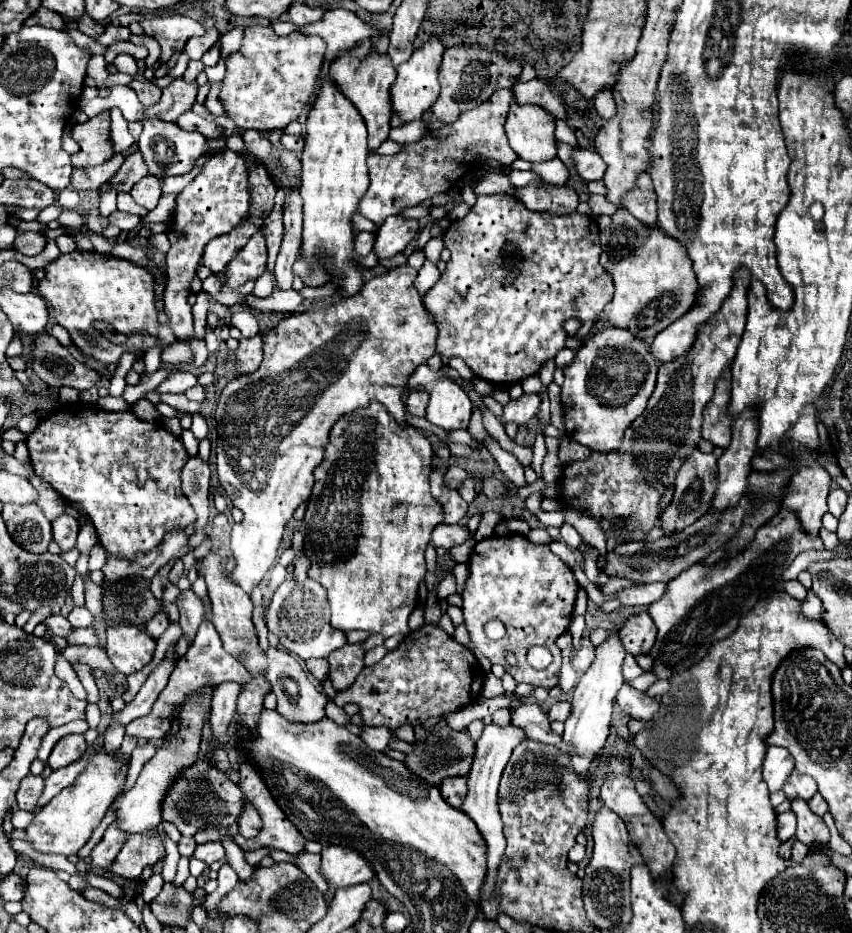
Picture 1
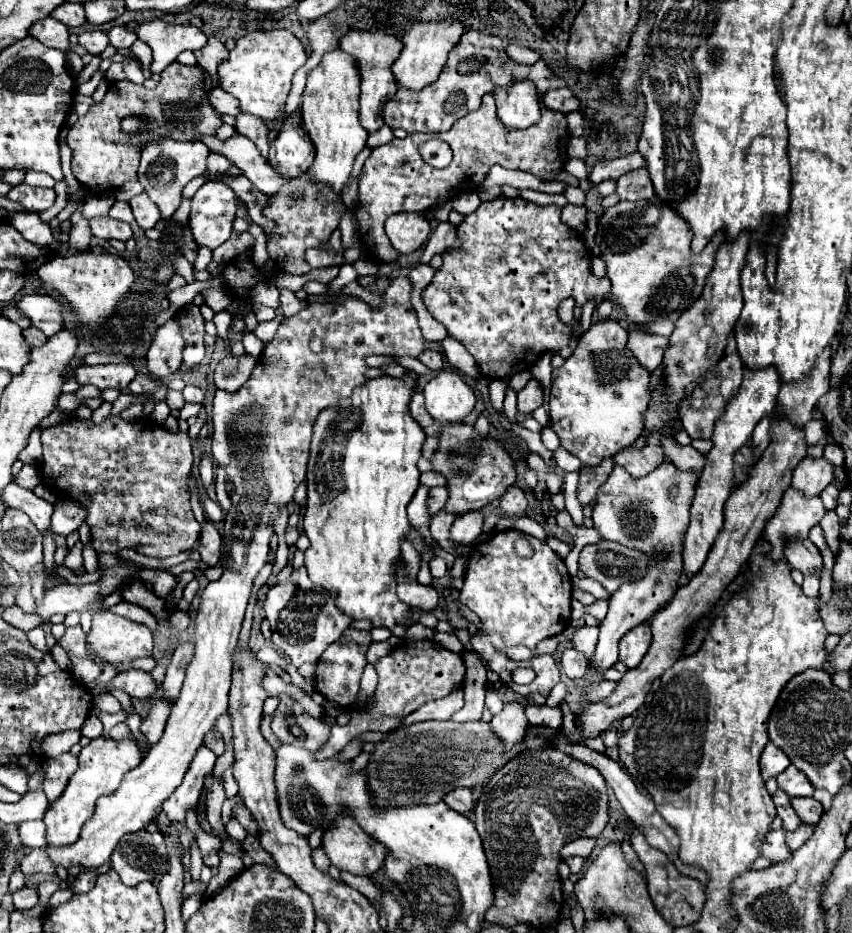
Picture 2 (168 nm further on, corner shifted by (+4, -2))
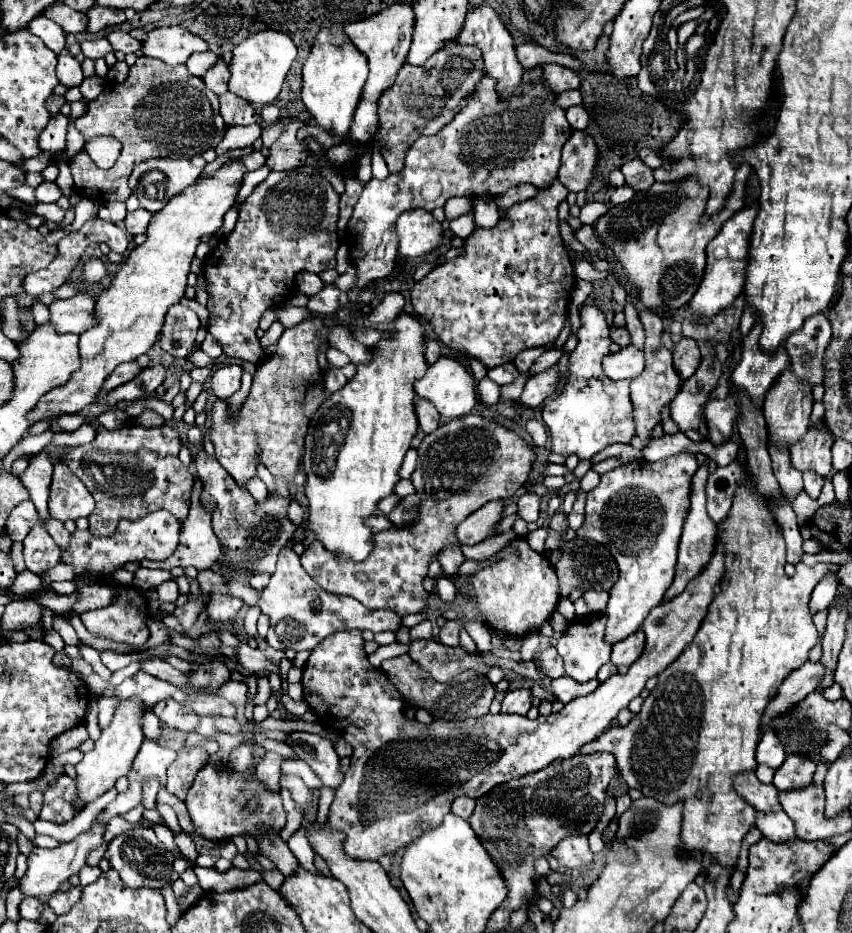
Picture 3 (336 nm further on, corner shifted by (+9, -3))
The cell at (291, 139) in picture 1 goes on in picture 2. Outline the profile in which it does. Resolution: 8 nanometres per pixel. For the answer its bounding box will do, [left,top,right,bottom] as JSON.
[269,123,313,177]

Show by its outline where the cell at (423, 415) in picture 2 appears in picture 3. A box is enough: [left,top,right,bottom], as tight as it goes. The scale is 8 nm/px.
[416,398,440,434]

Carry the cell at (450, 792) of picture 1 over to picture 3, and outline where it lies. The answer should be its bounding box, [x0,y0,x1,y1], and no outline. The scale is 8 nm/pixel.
[452,796,476,820]

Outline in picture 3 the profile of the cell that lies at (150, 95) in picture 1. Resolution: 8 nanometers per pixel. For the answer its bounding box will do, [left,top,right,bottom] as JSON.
[70,56,226,204]

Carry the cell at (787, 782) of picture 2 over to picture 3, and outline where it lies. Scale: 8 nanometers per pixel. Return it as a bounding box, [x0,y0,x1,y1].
[774,756,816,790]

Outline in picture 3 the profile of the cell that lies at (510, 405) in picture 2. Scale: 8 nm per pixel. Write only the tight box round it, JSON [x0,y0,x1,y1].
[502,372,530,400]

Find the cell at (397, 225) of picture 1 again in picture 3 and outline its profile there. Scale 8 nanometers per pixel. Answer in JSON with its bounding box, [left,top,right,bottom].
[396,210,444,258]

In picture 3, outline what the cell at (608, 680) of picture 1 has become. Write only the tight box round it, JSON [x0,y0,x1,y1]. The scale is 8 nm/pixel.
[576,452,698,644]

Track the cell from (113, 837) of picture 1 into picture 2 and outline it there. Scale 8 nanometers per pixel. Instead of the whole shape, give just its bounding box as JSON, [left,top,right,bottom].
[61,869,97,893]

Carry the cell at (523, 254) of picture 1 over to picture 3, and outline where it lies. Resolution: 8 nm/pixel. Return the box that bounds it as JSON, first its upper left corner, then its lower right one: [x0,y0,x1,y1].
[412,180,574,368]

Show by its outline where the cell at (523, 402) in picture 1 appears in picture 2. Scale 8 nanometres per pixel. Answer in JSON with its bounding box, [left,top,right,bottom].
[517,379,543,415]

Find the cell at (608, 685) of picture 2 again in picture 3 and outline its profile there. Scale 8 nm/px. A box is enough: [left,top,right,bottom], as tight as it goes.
[550,676,600,704]

